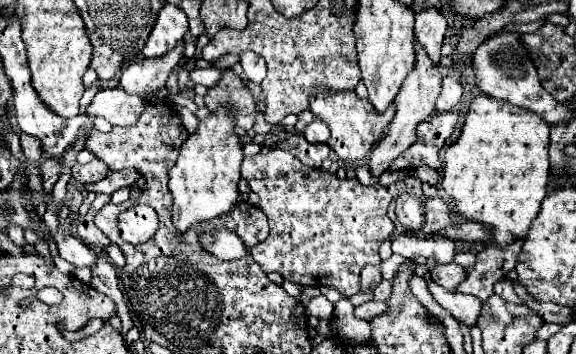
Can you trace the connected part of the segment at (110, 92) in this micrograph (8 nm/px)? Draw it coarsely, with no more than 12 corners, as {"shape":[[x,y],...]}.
{"shape":[[120,87],[100,89],[86,115],[112,125],[136,123],[144,99]]}

